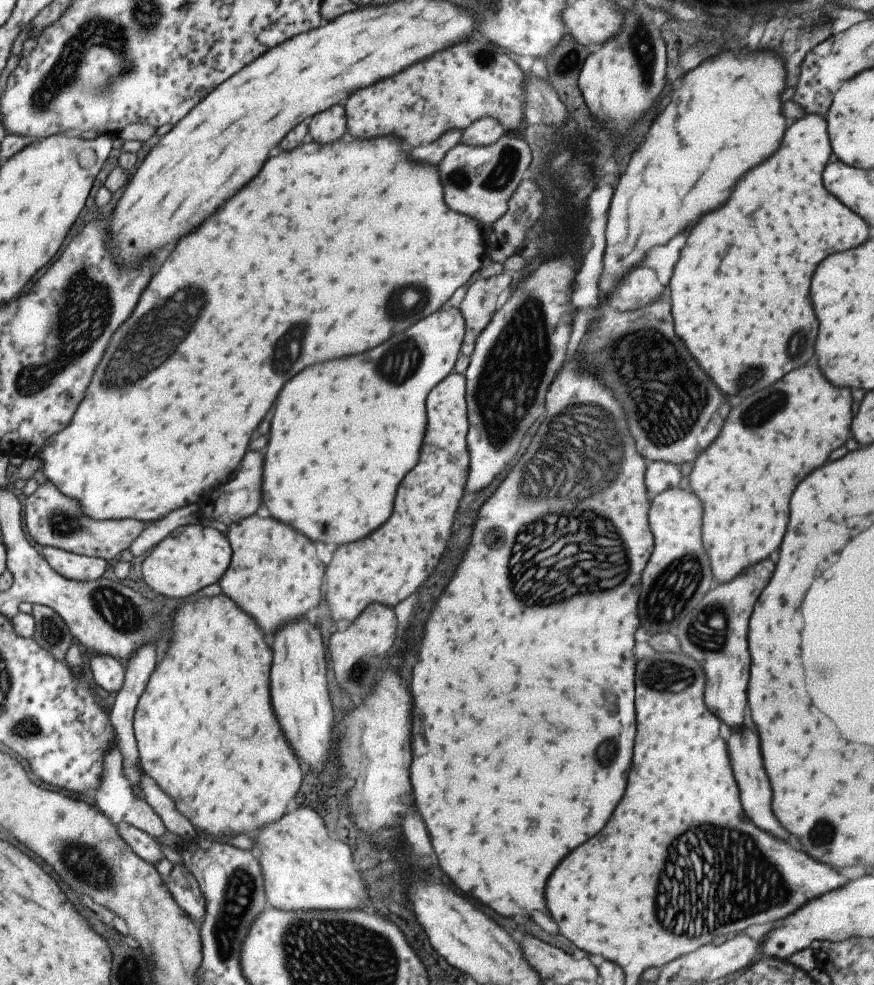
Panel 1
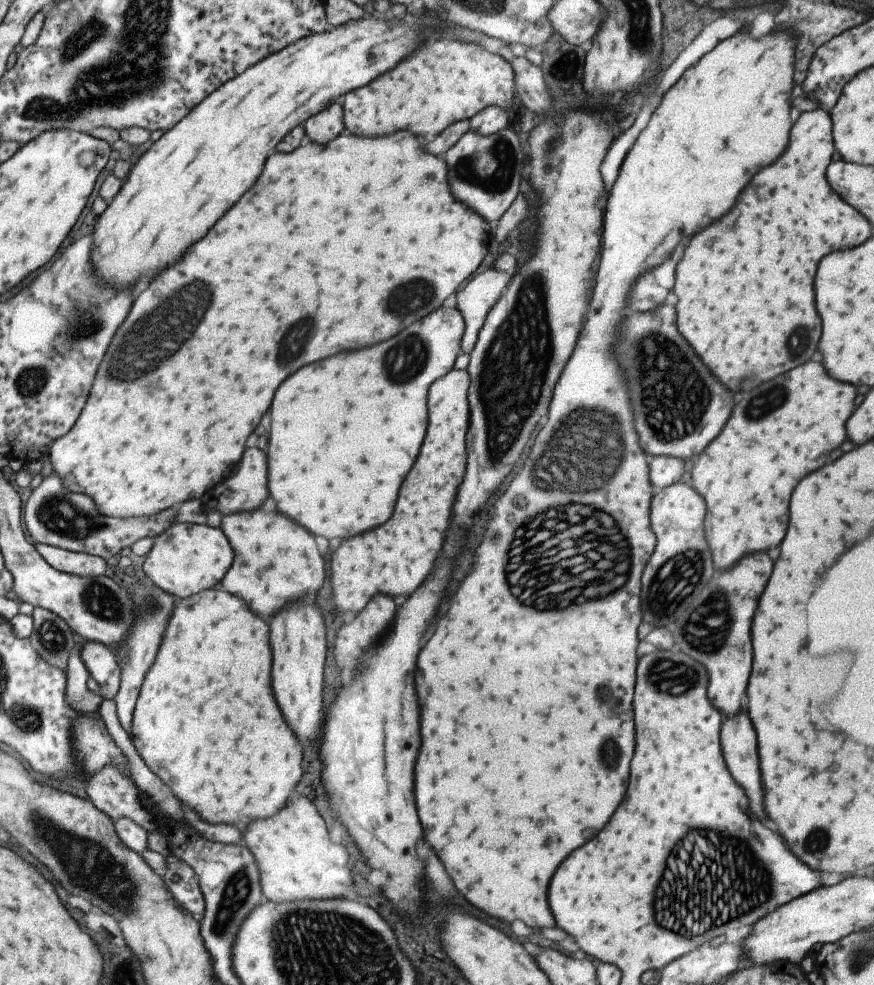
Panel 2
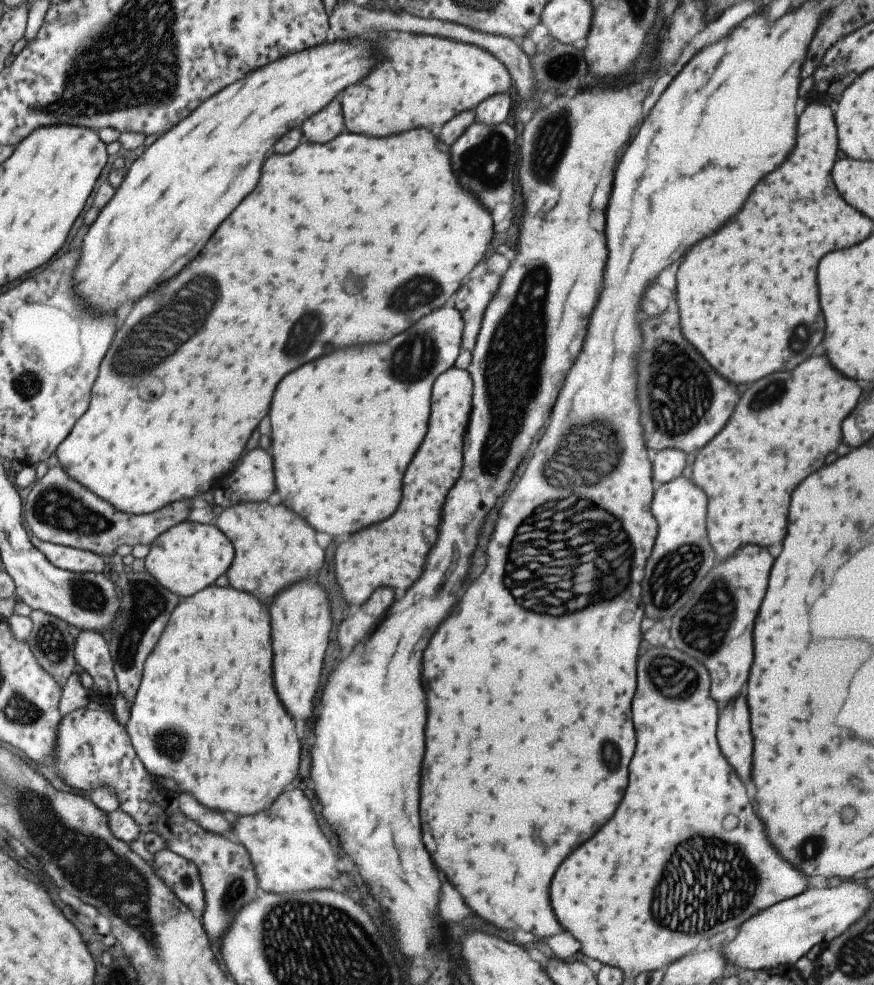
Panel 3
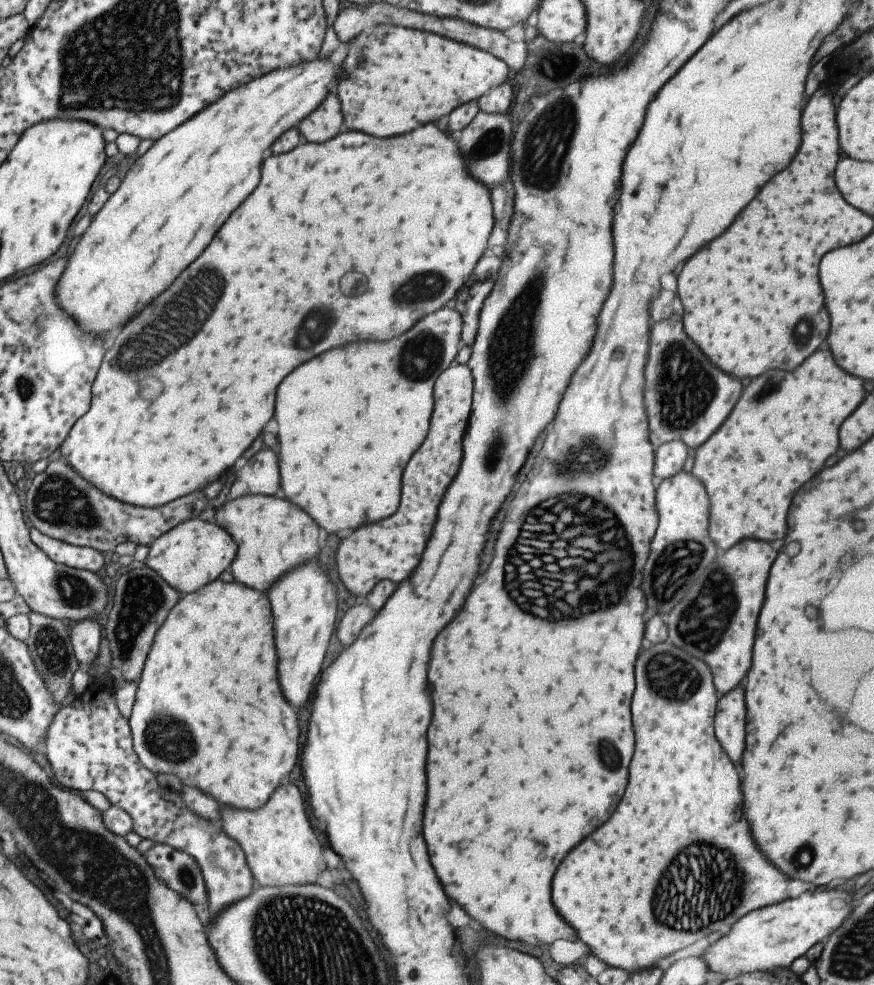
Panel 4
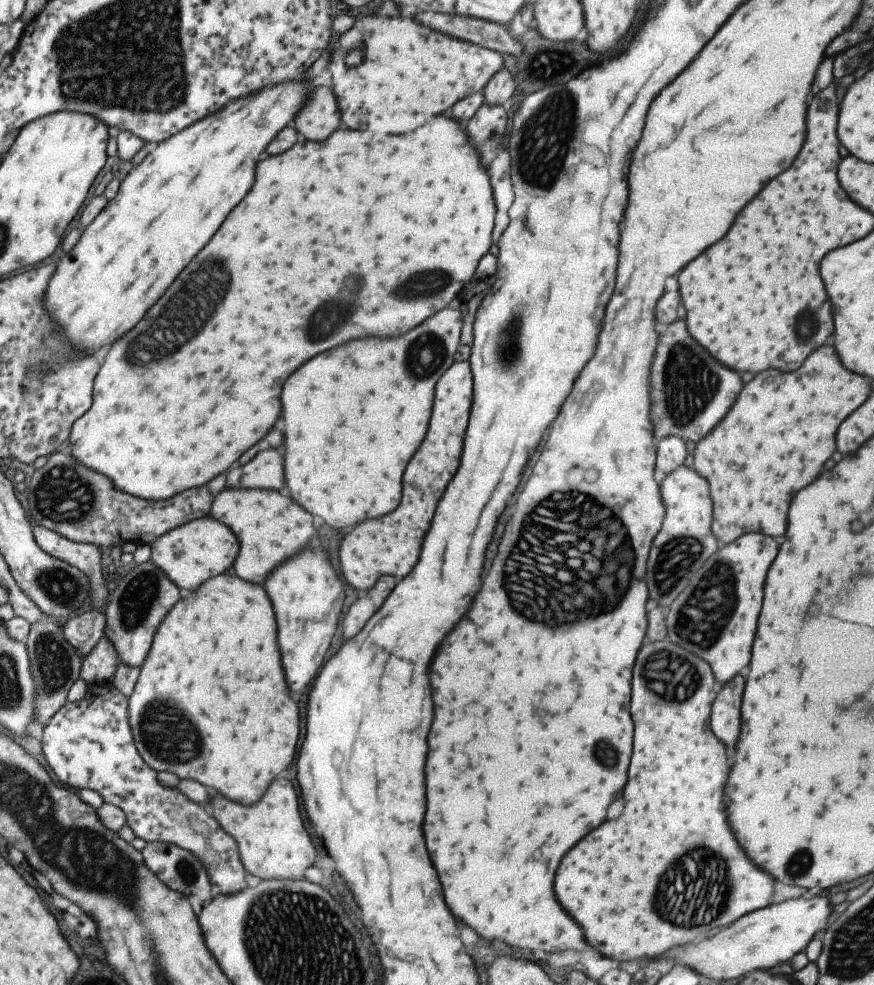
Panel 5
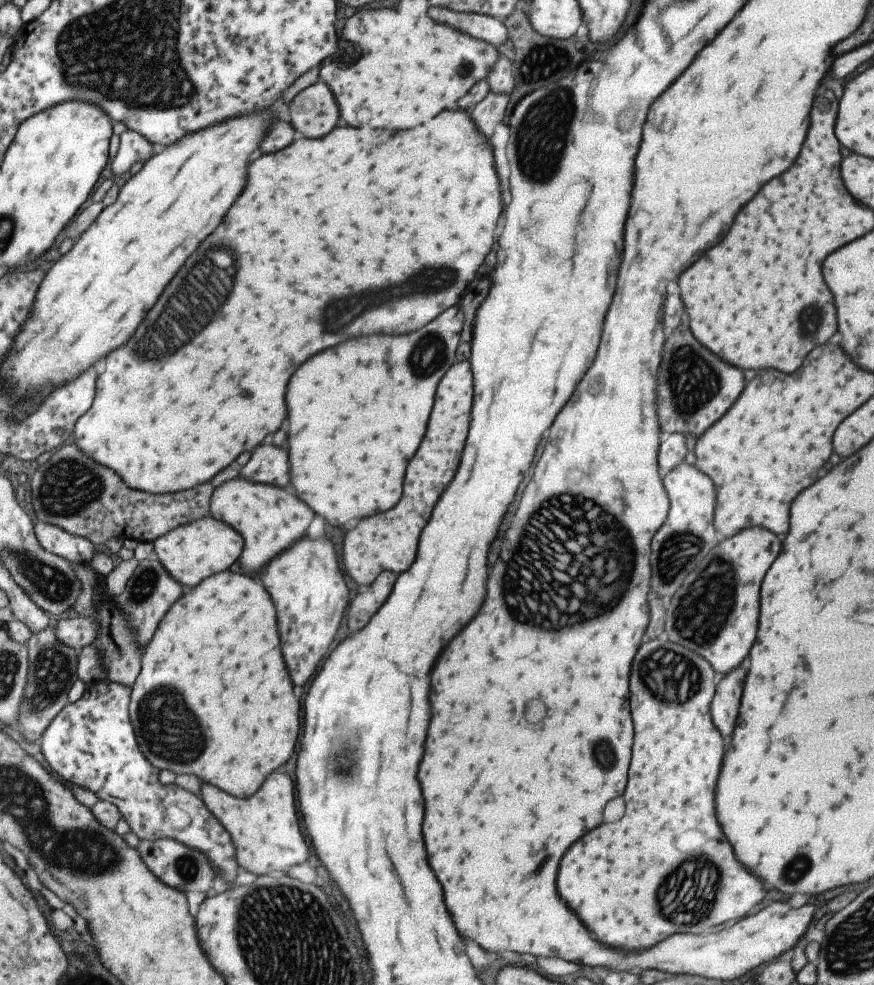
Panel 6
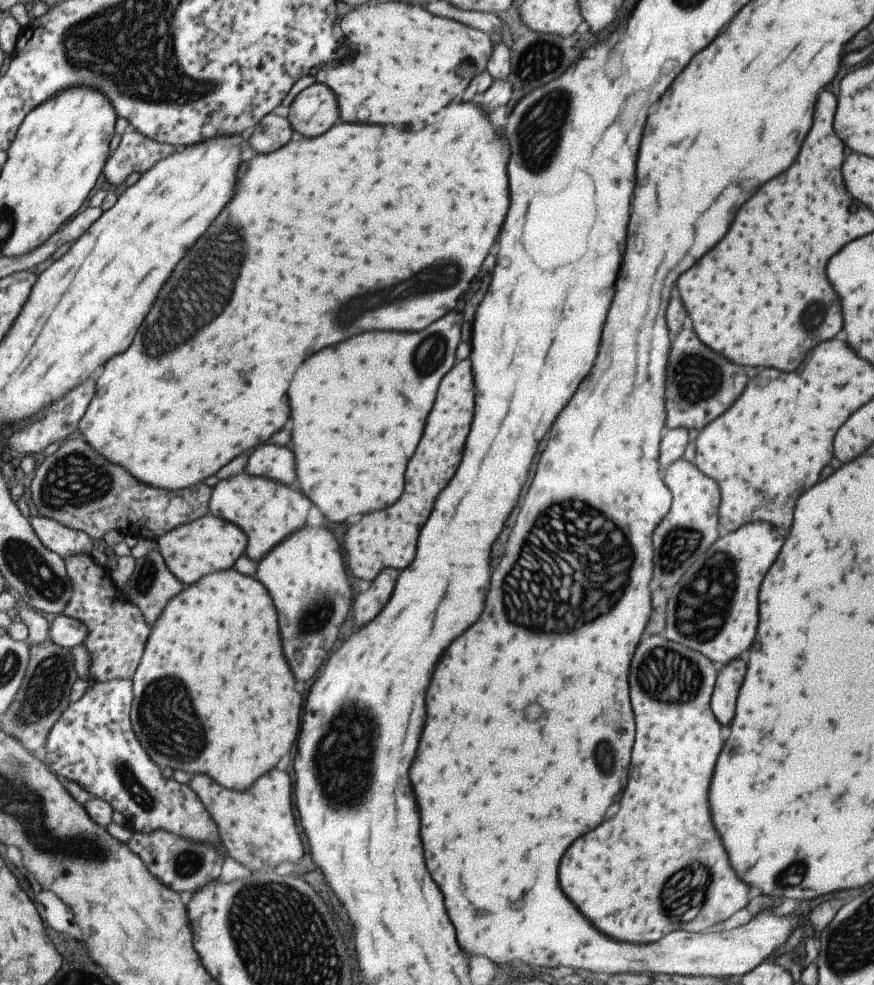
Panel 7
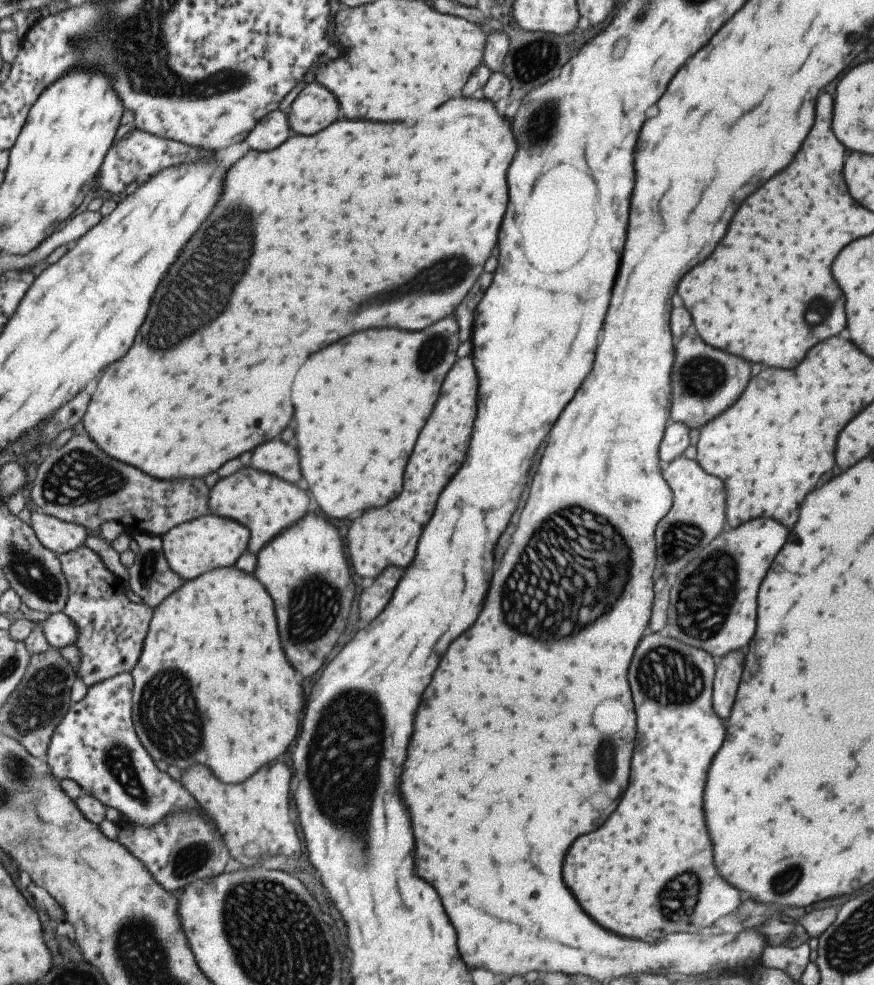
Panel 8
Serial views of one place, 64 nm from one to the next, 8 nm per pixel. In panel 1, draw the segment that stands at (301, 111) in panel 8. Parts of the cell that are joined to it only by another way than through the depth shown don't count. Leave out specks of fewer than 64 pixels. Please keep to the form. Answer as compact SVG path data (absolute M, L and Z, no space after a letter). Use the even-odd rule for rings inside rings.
M335 104L335 106L315 114L309 120L309 124L307 124L307 132L319 144L329 144L329 142L341 138L341 134L345 132L345 112L343 112L343 106Z

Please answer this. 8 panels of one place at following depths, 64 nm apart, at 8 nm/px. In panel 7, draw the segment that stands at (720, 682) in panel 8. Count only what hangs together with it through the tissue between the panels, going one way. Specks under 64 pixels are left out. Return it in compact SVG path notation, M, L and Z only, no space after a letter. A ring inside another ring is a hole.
M737 658L731 664L717 666L717 668L719 670L715 678L715 688L711 694L711 712L719 724L729 724L735 708L735 696L743 680L745 664L741 658Z

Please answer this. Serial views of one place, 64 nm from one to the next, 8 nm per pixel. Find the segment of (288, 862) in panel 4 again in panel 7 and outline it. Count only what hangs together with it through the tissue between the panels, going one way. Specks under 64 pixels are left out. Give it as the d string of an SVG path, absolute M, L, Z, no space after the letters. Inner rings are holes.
M277 768L265 772L243 792L221 788L203 774L193 774L187 786L197 795L215 823L226 854L247 870L262 871L265 866L275 866L283 860L297 862L303 856L303 844L291 812L291 780L285 772Z

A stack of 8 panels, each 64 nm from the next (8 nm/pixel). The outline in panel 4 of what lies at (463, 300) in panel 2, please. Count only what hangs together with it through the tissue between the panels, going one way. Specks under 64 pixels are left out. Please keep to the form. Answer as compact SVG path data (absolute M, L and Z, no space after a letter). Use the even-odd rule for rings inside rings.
M473 280L473 282L467 281L467 284L463 284L463 288L460 288L455 294L454 309L459 313L462 320L462 327L460 330L460 342L461 344L470 347L473 344L478 312L485 300L485 296L489 294L491 290L491 282L489 280Z

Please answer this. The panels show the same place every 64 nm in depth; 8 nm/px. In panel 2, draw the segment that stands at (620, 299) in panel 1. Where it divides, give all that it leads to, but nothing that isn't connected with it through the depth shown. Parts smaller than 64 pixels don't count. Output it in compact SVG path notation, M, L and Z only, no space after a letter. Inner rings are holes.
M651 272L643 274L631 288L629 292L629 310L631 313L646 313L655 310L659 305L663 304L665 296L669 292L661 286L655 284Z

